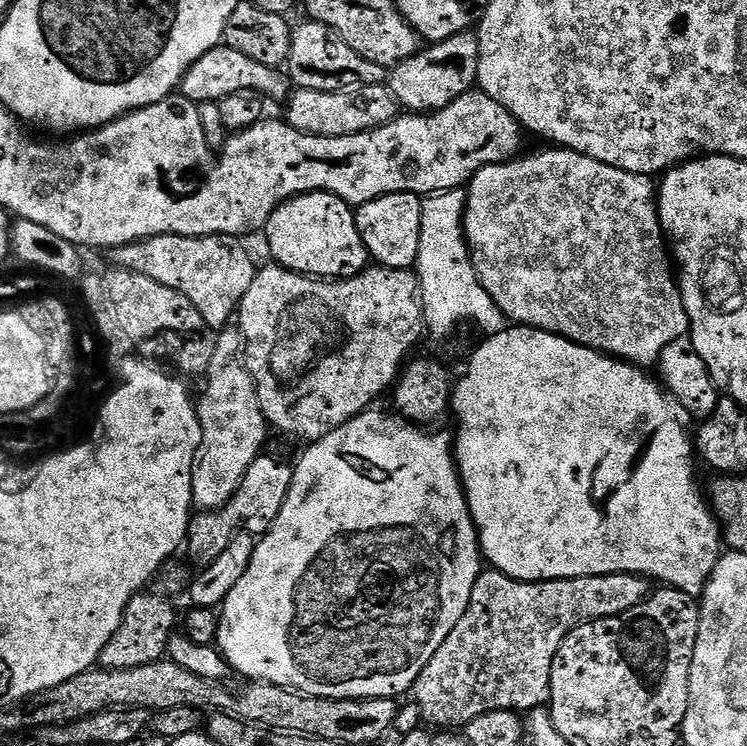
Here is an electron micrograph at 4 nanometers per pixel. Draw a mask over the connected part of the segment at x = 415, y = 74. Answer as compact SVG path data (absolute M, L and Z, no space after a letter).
M472 30L459 32L454 38L446 38L440 44L428 44L389 71L386 81L388 89L397 105L409 113L437 112L450 106L454 98L462 98L462 94L473 91L479 53L480 38Z

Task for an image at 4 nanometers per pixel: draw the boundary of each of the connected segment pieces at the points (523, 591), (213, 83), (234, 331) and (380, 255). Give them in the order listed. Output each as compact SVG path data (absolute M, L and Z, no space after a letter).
M495 570L481 571L470 594L466 614L450 630L446 642L438 646L434 658L426 662L414 685L414 697L429 725L440 730L460 730L474 718L490 710L510 710L521 714L540 710L549 703L550 670L562 642L580 624L622 614L649 599L649 581L628 572L583 576L565 580L515 580Z
M219 44L192 64L190 70L181 80L180 92L188 100L196 103L219 103L225 97L233 96L239 92L263 96L269 101L280 100L280 102L284 102L290 95L290 80L280 68L262 66L262 62L254 62L250 58L246 58L246 54L238 54L238 50L225 44Z
M229 326L217 335L214 358L210 358L204 382L204 393L201 396L199 393L196 406L196 413L200 419L199 428L202 430L202 442L196 458L196 471L192 478L192 503L200 512L217 512L218 509L228 505L230 498L234 498L238 486L242 486L246 478L246 472L265 451L264 443L268 440L268 432L270 433L269 422L262 414L262 402L258 398L256 383L244 358L244 335L239 327Z
M413 192L386 194L355 209L358 234L369 257L382 268L415 269L418 246L422 242L422 206L424 200Z

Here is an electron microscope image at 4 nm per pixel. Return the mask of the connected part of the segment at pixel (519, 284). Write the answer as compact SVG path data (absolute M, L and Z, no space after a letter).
M548 146L545 152L536 152L533 156L524 154L505 163L491 164L478 170L467 185L466 191L468 205L464 207L464 237L468 239L468 253L472 255L472 265L478 274L478 282L482 282L486 294L494 298L505 321L573 340L575 344L603 352L604 355L618 360L627 360L628 363L637 366L655 365L662 350L666 350L670 342L689 335L690 325L680 293L678 276L674 271L673 261L672 264L668 261L670 248L666 243L664 228L660 224L660 212L656 208L658 188L653 177L606 166L606 162L598 162L586 154L571 152L568 148Z

